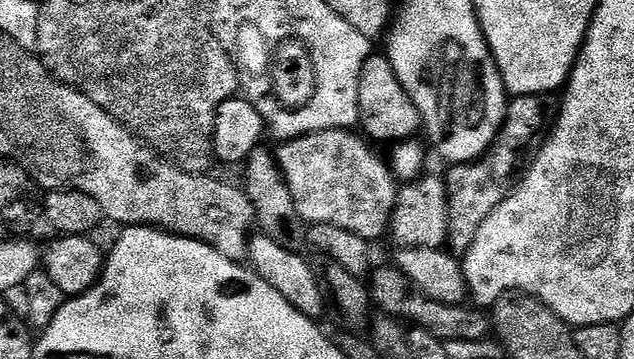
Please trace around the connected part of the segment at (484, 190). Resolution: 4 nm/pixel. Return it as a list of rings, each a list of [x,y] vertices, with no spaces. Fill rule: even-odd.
[[[537,93],[520,97],[512,96],[507,107],[507,114],[503,117],[503,126],[499,128],[495,142],[487,148],[486,153],[464,165],[451,165],[448,173],[445,173],[447,206],[449,207],[447,245],[456,254],[462,255],[469,247],[473,247],[473,239],[477,239],[477,231],[481,231],[481,223],[485,223],[485,219],[489,219],[489,215],[493,215],[497,206],[515,190],[516,185],[527,174],[527,169],[533,163],[533,159],[546,143],[553,124],[553,105],[547,101],[550,100],[546,96]]]

